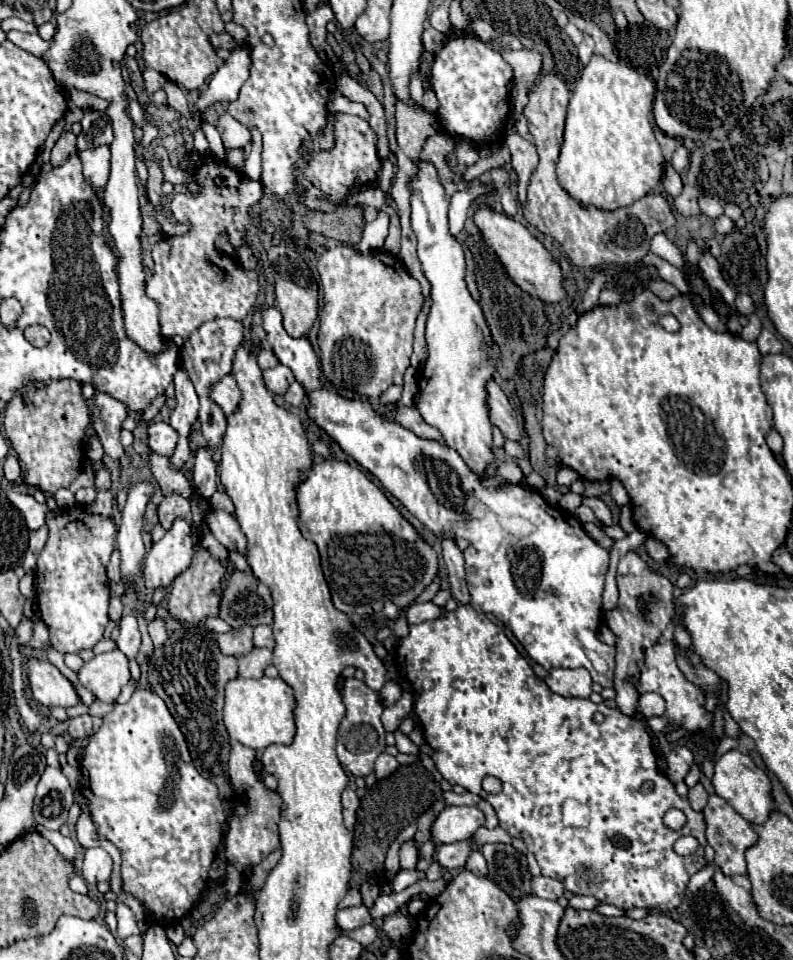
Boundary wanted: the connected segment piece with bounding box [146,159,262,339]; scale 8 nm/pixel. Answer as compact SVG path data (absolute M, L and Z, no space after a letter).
M206 159L206 163L200 167L200 171L194 173L194 179L202 185L202 193L176 193L172 201L172 215L176 221L192 223L192 231L184 237L168 237L162 239L154 245L152 257L154 257L154 275L146 282L146 295L158 303L158 321L160 321L160 335L164 339L172 339L176 335L188 339L204 321L216 319L216 317L232 317L238 315L238 305L236 303L254 303L258 295L258 273L256 271L246 271L240 267L238 261L226 257L214 247L214 239L218 237L220 231L228 231L232 245L238 249L240 243L244 241L246 229L252 221L250 209L260 201L262 197L262 185L260 181L248 181L242 177L242 173L236 173L230 165L226 163L216 163L212 159Z

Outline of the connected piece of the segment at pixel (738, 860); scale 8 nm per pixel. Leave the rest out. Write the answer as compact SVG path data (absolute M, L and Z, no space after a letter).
M718 795L708 797L708 803L704 807L704 819L706 819L706 839L708 845L716 851L714 863L716 867L726 875L726 877L736 877L736 875L746 875L746 861L744 853L748 847L752 847L758 841L758 835L752 831L750 823L742 819L724 799Z

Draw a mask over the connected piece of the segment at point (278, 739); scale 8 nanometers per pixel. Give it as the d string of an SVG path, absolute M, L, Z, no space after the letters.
M236 677L226 685L226 703L224 703L224 727L232 741L238 741L250 749L262 751L272 743L288 745L296 735L296 697L294 689L284 683L280 677L260 677L244 679Z

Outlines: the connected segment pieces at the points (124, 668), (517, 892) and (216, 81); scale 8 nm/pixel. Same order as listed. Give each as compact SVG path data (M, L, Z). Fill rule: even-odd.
M120 649L94 655L94 659L78 671L78 679L92 689L100 701L116 701L122 687L130 681L128 657Z
M484 845L482 855L488 861L488 879L500 887L510 899L518 901L532 895L532 873L528 869L526 855L520 855L512 845Z
M236 47L230 55L230 59L214 73L212 81L208 83L208 89L200 93L198 107L200 111L206 111L210 105L218 101L234 101L238 97L238 91L242 83L248 79L248 71L252 67L252 57L248 47Z

